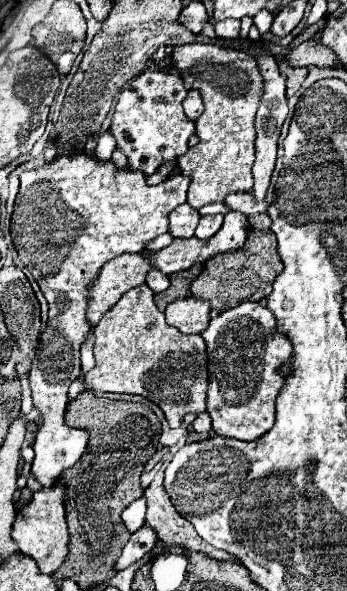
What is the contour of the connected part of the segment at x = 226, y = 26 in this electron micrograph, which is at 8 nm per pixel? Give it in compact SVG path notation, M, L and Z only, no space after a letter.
M238 20L216 22L216 24L214 24L214 28L216 28L216 36L218 36L218 38L224 38L224 40L236 40L236 38L238 38L240 22L238 22Z

